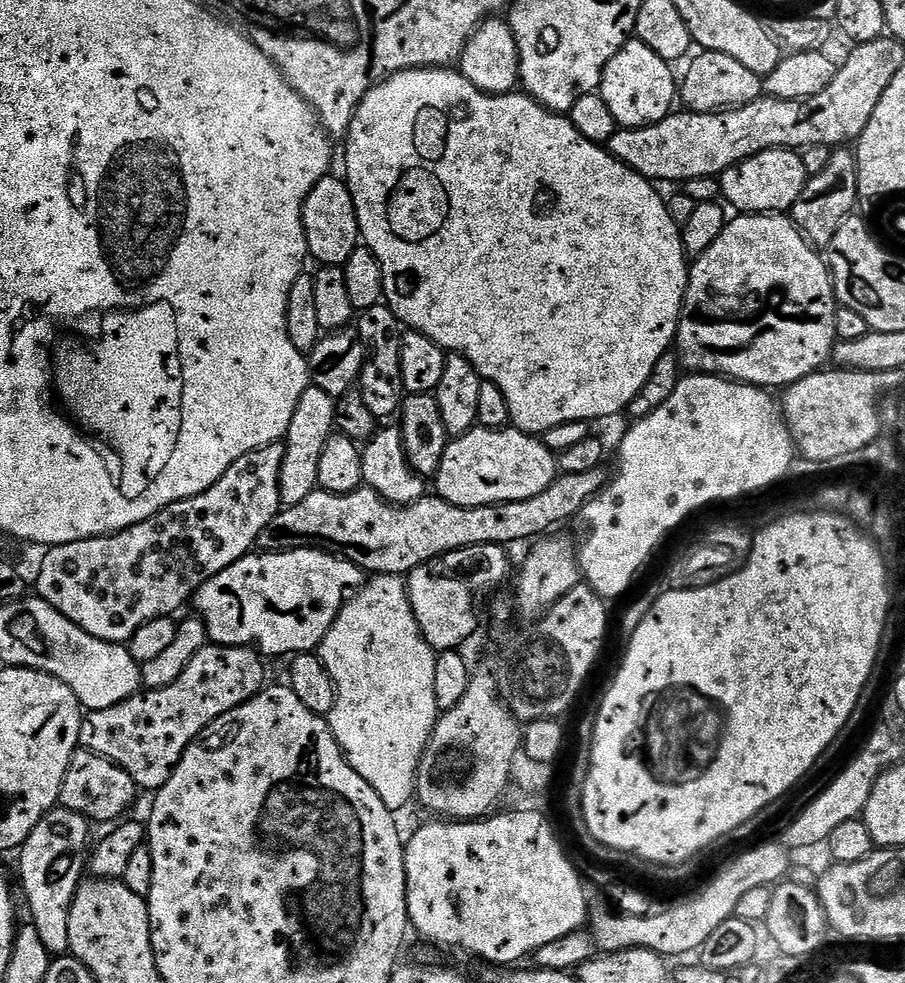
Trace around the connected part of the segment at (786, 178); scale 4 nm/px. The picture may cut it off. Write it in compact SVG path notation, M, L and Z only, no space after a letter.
M771 148L757 156L748 156L740 164L727 168L719 176L723 199L728 199L740 214L784 214L804 195L809 176L800 152Z

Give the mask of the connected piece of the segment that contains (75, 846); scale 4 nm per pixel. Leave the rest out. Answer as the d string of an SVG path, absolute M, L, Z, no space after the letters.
M57 806L40 819L38 826L34 826L30 838L26 838L24 847L18 852L20 884L24 887L25 898L28 899L28 912L32 915L29 916L30 923L38 930L38 935L42 938L42 946L54 958L65 955L70 949L70 906L82 883L80 871L83 868L85 871L86 868L86 853L90 848L88 828L90 828L90 821L82 814Z

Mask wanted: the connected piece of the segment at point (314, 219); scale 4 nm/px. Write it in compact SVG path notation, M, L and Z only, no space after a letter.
M326 175L317 182L314 190L310 190L310 194L304 200L302 210L308 254L313 261L316 259L315 263L320 266L344 265L361 243L360 227L350 190L343 179L335 180L334 176Z

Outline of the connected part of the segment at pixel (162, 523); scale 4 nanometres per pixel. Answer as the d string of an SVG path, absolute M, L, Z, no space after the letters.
M283 443L267 444L250 454L246 454L242 458L238 458L238 462L234 462L230 466L230 470L226 470L226 474L222 474L222 478L218 478L218 482L214 486L210 486L202 494L174 502L170 506L166 506L158 514L154 514L126 530L113 532L110 536L95 536L89 540L79 540L78 542L57 544L49 547L45 551L48 553L45 554L44 561L40 564L40 573L36 576L35 595L39 596L41 600L45 600L50 606L54 606L54 610L58 610L66 618L70 618L70 622L74 622L79 628L86 630L86 634L111 644L127 645L128 640L134 634L134 630L138 630L138 626L142 626L159 616L172 616L176 614L176 611L187 600L189 603L190 598L195 597L196 591L203 584L210 578L214 578L214 574L226 570L234 562L238 562L242 557L249 555L253 551L258 534L262 534L262 530L266 530L268 523L275 518L276 513L281 511L282 508L280 502L280 467L282 466L283 457Z

